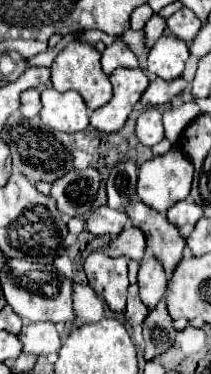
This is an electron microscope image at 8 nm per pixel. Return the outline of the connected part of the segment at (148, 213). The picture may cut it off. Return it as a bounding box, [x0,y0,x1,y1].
[124,201,186,279]

